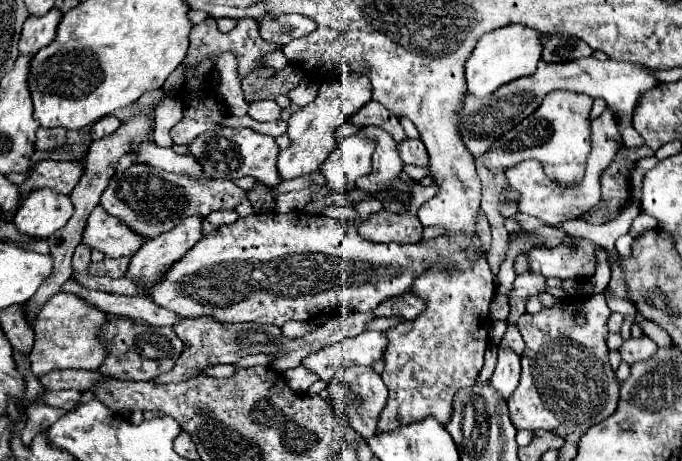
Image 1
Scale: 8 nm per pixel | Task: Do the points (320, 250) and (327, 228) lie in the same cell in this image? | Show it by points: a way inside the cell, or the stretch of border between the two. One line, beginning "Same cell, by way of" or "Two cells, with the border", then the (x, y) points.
Same cell, by way of (320, 239)

